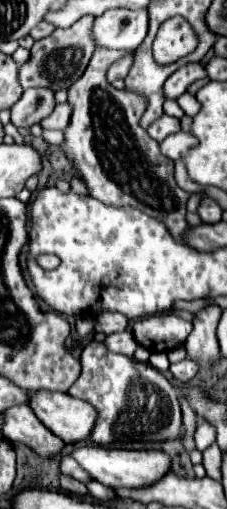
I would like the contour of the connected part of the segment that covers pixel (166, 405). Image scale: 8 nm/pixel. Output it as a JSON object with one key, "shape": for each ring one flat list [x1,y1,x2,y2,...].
{"shape":[[91,340,81,350,81,376,69,394,89,402,97,410,89,440,97,446,121,446,129,442,163,442,181,434,181,408,171,382,151,364,111,352,103,342]]}

